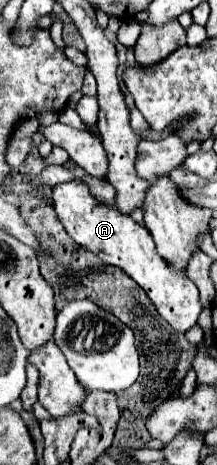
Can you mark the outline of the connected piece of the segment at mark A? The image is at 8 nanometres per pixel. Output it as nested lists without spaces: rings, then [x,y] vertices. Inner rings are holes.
[[[79,178],[61,182],[53,188],[53,206],[67,234],[79,246],[97,254],[105,264],[125,270],[141,288],[145,288],[147,296],[157,306],[159,314],[169,322],[169,326],[173,326],[177,332],[187,332],[197,324],[201,302],[195,282],[187,276],[187,270],[173,270],[169,266],[169,262],[157,252],[151,232],[143,224],[135,222],[127,214],[121,214],[113,206],[99,204],[95,196],[91,196],[89,186]]]

